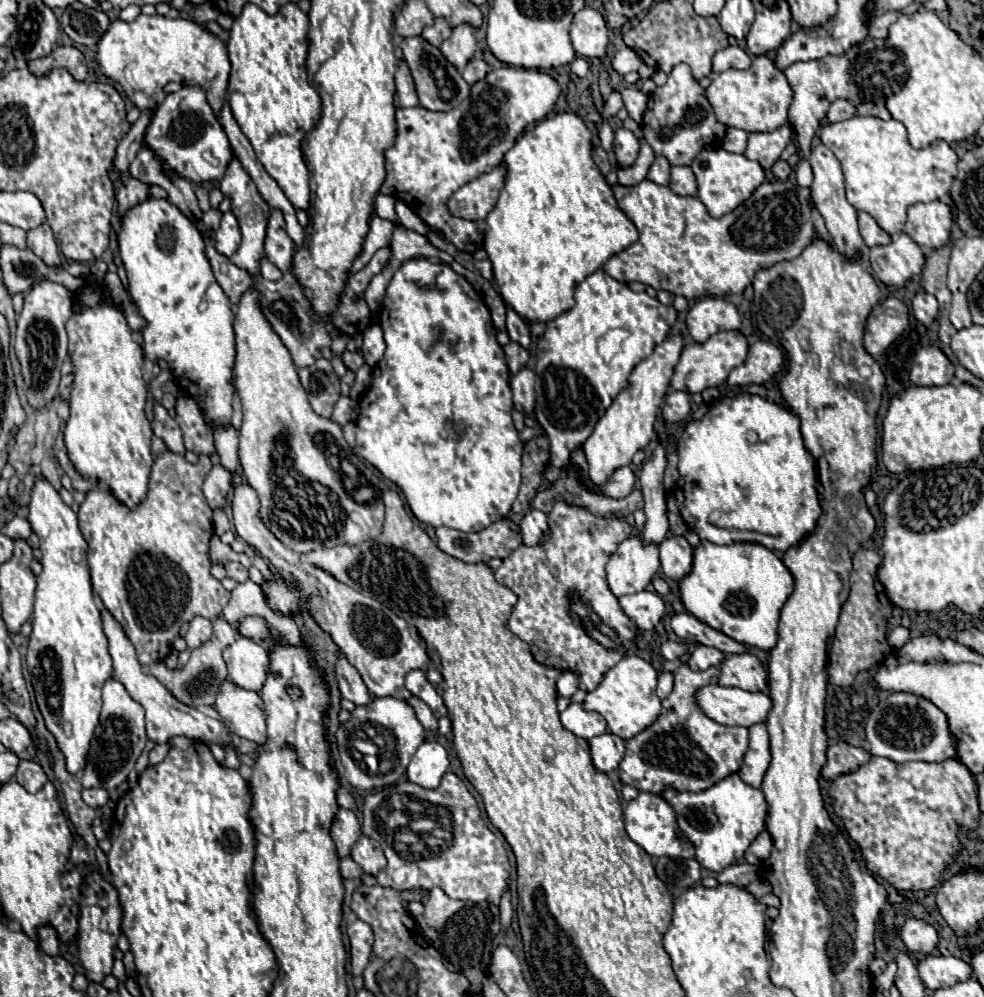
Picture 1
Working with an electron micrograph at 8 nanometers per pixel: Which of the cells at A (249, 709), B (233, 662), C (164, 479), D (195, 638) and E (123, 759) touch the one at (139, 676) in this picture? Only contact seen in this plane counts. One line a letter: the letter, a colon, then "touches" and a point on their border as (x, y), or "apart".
A: touches (226, 728)
B: apart
C: touches (125, 634)
D: apart
E: touches (135, 701)

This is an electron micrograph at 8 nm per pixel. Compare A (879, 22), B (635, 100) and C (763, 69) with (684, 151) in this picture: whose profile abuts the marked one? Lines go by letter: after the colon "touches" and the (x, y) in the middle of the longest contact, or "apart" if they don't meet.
A: apart
B: touches (645, 110)
C: touches (713, 109)

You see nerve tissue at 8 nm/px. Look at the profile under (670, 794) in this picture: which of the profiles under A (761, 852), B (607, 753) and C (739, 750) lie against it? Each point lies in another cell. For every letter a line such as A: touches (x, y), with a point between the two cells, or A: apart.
A: touches (751, 844)
B: apart
C: touches (696, 791)

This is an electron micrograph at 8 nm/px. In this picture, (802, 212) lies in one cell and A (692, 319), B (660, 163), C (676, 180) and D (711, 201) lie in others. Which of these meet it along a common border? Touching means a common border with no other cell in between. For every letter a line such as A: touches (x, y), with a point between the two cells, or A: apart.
A: touches (708, 296)
B: touches (657, 183)
C: touches (679, 194)
D: touches (730, 211)

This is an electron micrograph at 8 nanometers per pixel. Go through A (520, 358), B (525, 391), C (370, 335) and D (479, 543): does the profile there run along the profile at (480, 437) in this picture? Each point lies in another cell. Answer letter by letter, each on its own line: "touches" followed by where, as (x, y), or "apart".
A: touches (506, 361)
B: touches (511, 391)
C: touches (384, 342)
D: touches (474, 531)

